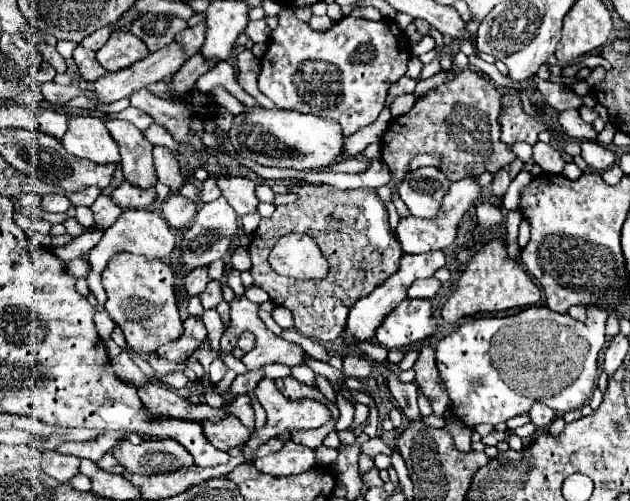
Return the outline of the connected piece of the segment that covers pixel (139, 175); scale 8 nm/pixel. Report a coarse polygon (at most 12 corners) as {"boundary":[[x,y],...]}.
{"boundary":[[105,120],[125,180],[155,186],[153,146],[125,120]]}

